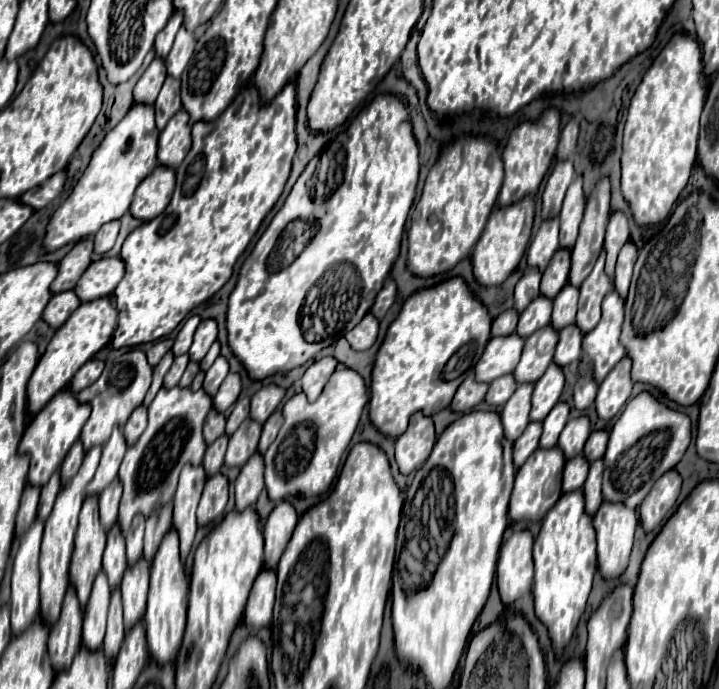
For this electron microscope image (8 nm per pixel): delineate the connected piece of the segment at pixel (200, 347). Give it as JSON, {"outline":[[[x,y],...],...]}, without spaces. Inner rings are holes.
{"outline":[[[212,318],[202,320],[202,322],[200,322],[200,326],[198,326],[198,330],[196,330],[196,334],[194,334],[194,342],[192,342],[190,350],[188,350],[190,360],[200,362],[200,360],[206,356],[208,348],[212,346],[212,342],[216,340],[216,336],[218,336],[216,320],[212,320]]]}

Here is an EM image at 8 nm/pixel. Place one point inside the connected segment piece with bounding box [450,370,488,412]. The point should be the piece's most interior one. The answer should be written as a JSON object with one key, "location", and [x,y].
{"location":[470,392]}

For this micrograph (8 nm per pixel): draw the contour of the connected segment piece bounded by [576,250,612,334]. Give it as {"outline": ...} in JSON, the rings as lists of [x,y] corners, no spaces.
{"outline":[[[604,250],[600,252],[590,276],[580,286],[580,300],[578,300],[578,316],[576,326],[582,330],[582,334],[590,332],[600,320],[600,304],[604,296],[608,294],[612,280],[604,272]]]}

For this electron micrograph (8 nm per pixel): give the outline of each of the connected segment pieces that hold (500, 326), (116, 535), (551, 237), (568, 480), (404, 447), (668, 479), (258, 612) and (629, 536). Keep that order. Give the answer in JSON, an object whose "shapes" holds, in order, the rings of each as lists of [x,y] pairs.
{"shapes":[[[[514,308],[504,310],[492,322],[492,336],[506,336],[516,330],[516,324],[518,324],[518,312]]],[[[118,522],[108,530],[108,542],[106,542],[106,550],[104,550],[102,570],[106,572],[108,582],[110,582],[110,588],[114,590],[120,584],[120,580],[122,580],[122,572],[126,570],[124,534],[122,534]]],[[[558,218],[544,220],[528,246],[528,266],[544,270],[558,246]]],[[[582,454],[568,458],[566,466],[564,466],[564,474],[562,474],[562,490],[572,492],[572,490],[582,488],[584,480],[586,480],[586,468],[588,466],[590,466],[590,462]]],[[[416,412],[410,418],[406,432],[396,438],[396,462],[400,472],[410,474],[412,470],[416,470],[430,454],[434,440],[436,434],[432,420],[422,412]]],[[[676,470],[664,472],[654,482],[654,488],[648,492],[648,496],[642,500],[638,508],[640,522],[646,532],[652,532],[672,514],[676,506],[676,498],[680,494],[680,484],[682,484],[682,478]]],[[[262,568],[254,580],[244,610],[244,622],[248,626],[264,628],[270,624],[274,608],[274,592],[276,592],[276,572]]],[[[604,500],[594,514],[594,528],[598,538],[598,568],[604,578],[618,578],[624,572],[632,550],[636,524],[636,510],[628,508],[624,502]]]]}

